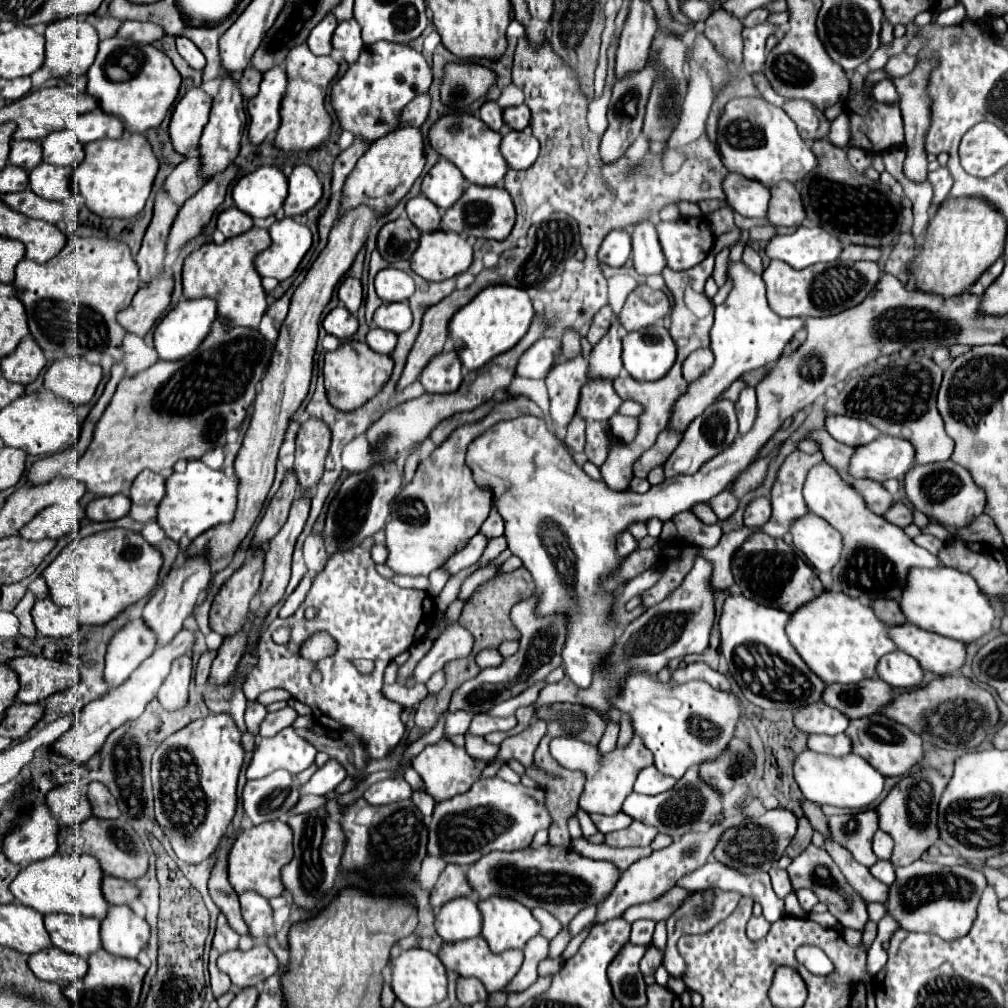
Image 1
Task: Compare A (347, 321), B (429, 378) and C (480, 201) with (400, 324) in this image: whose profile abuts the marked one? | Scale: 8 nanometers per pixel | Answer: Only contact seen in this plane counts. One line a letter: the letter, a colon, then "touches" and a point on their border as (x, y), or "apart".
A: apart
B: apart
C: apart

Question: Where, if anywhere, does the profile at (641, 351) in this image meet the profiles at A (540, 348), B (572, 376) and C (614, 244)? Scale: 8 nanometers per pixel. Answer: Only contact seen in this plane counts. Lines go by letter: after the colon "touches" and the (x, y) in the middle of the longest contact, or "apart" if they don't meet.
A: apart
B: apart
C: apart

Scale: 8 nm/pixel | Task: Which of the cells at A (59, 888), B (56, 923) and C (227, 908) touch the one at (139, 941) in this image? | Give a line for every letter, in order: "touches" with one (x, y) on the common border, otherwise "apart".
A: touches (106, 912)
B: touches (99, 933)
C: apart

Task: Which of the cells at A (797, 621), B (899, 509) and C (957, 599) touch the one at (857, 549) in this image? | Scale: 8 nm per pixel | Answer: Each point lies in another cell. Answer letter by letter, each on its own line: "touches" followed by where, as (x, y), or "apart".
A: touches (850, 595)
B: touches (892, 522)
C: touches (908, 572)

